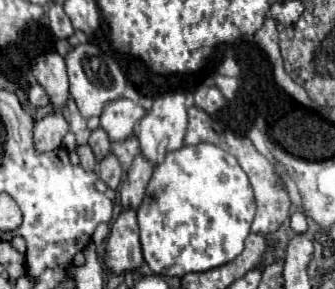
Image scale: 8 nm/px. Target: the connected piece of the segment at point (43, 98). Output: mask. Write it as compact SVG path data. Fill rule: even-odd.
M33 84L31 90L29 90L29 102L35 106L35 108L41 108L41 106L47 106L49 104L49 98L45 94L45 90L39 86L39 84Z

